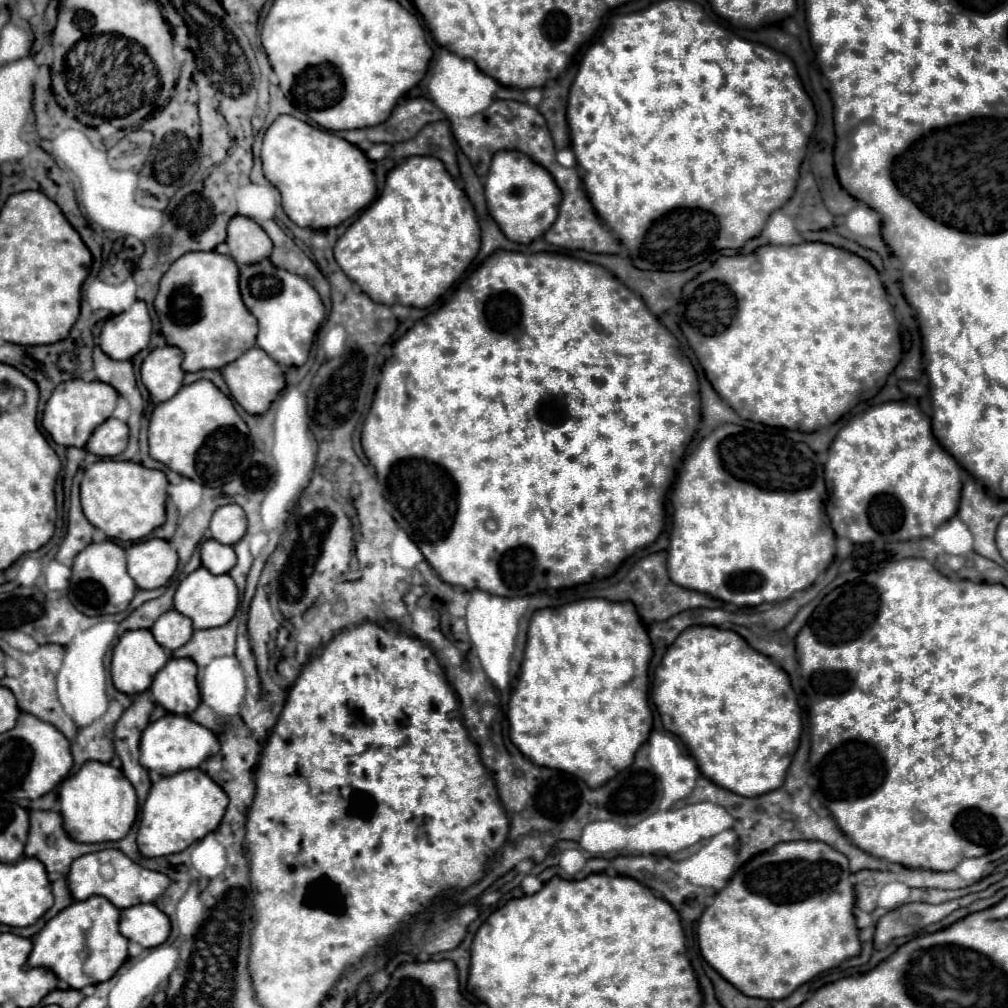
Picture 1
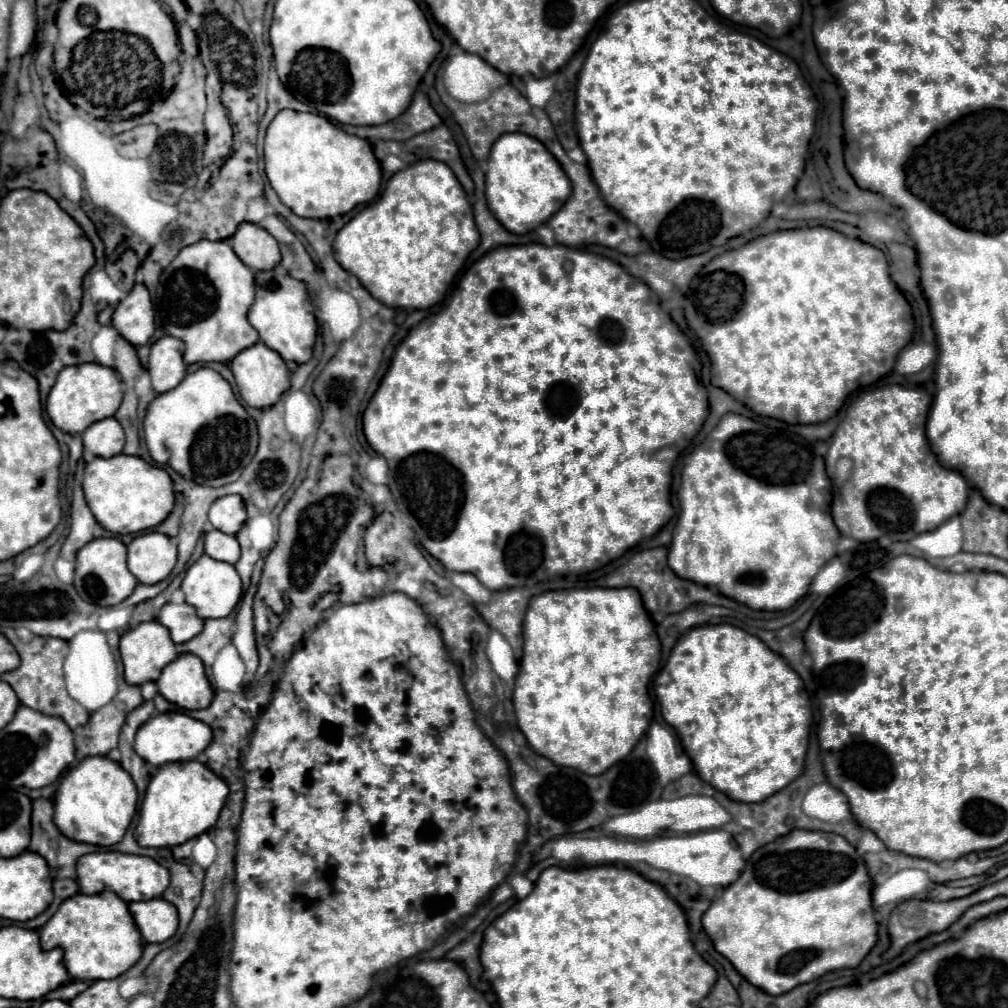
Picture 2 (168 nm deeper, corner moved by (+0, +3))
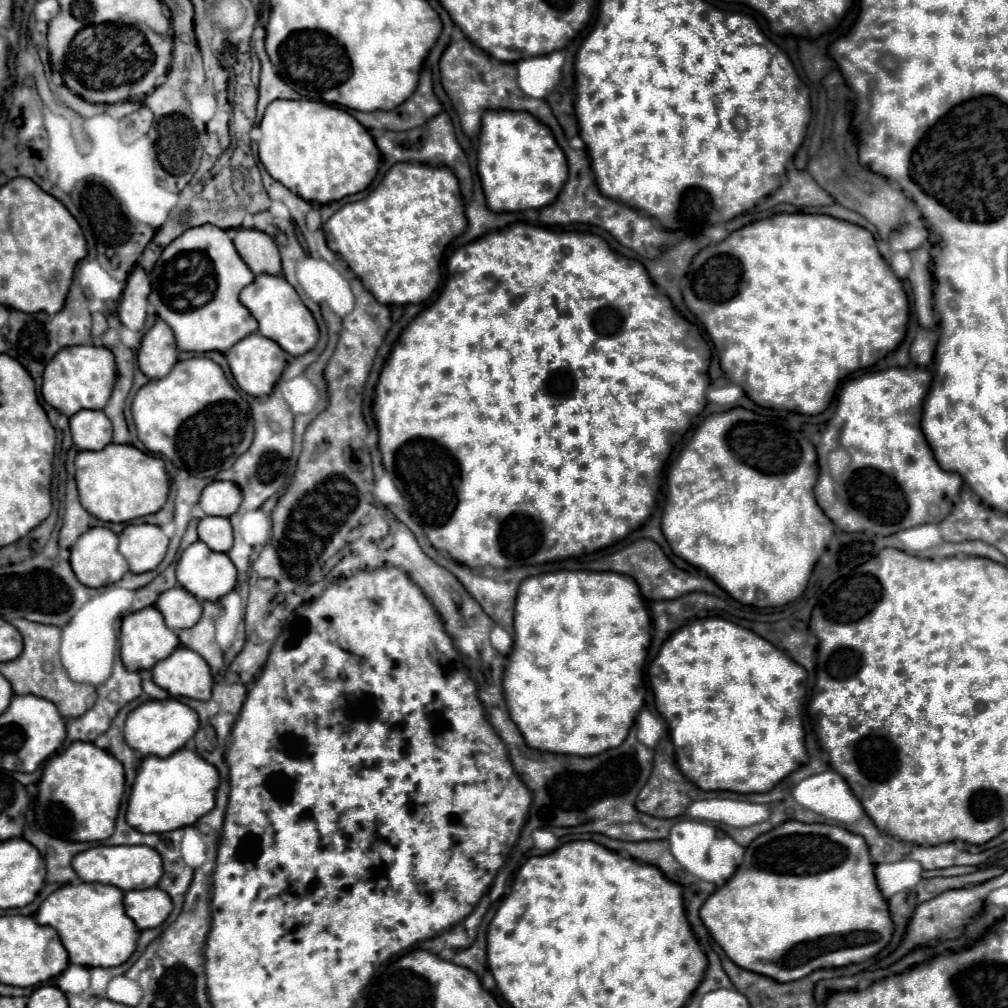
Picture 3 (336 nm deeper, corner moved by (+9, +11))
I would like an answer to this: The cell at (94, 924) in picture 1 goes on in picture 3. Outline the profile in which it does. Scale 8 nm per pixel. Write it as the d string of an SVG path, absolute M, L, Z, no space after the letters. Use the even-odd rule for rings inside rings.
M66 884L52 892L36 912L36 922L56 928L60 942L68 952L70 964L80 966L120 966L136 950L140 930L134 920L126 916L122 904L124 892L106 884Z

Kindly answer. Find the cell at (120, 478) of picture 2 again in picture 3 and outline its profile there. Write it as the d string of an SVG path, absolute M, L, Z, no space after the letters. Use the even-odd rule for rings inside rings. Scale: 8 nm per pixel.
M108 444L100 452L78 452L76 484L82 506L104 522L130 522L154 514L164 506L170 490L170 480L160 458L120 444Z

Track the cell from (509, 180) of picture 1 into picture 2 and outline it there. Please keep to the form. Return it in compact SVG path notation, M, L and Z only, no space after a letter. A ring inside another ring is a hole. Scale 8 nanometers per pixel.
M521 132L501 134L489 154L485 194L491 212L513 234L527 234L547 222L569 198L571 182L557 158L533 136Z

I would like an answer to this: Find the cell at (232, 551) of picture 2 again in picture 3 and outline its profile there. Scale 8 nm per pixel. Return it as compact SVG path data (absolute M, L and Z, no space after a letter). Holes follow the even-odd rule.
M206 516L198 522L198 538L214 552L228 552L232 548L232 526L228 518Z

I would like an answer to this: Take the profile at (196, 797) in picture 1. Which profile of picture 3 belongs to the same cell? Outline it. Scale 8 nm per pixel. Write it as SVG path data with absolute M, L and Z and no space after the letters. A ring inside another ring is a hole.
M182 748L168 758L146 756L128 798L126 822L142 834L162 834L192 826L214 808L218 784L218 770L192 750Z

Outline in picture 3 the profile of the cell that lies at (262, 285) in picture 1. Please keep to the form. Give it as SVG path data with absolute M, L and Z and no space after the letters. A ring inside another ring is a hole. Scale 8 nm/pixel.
M260 274L248 284L242 294L240 302L250 310L250 314L258 320L258 332L284 348L292 356L302 356L312 350L318 342L318 326L312 318L312 312L302 304L296 290L284 280L284 276L268 276Z

